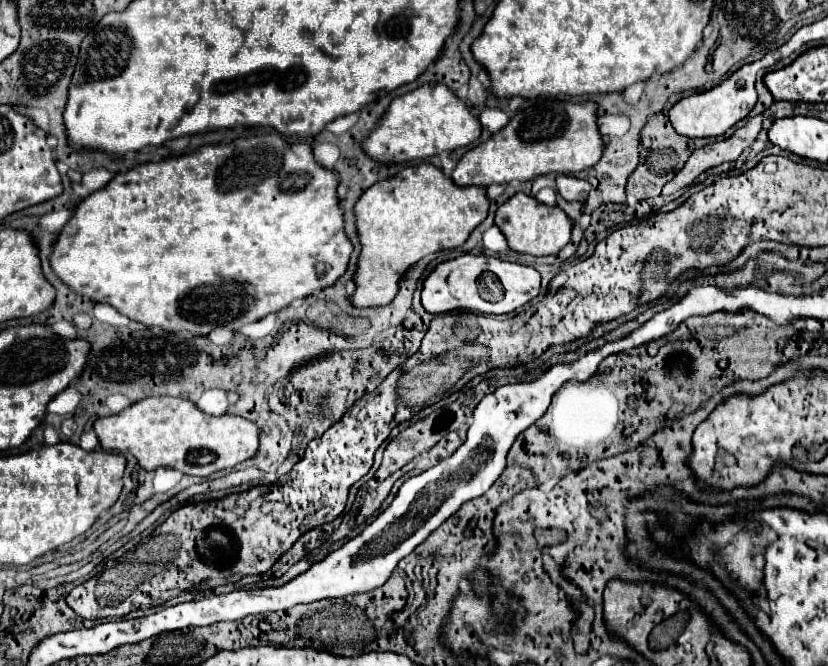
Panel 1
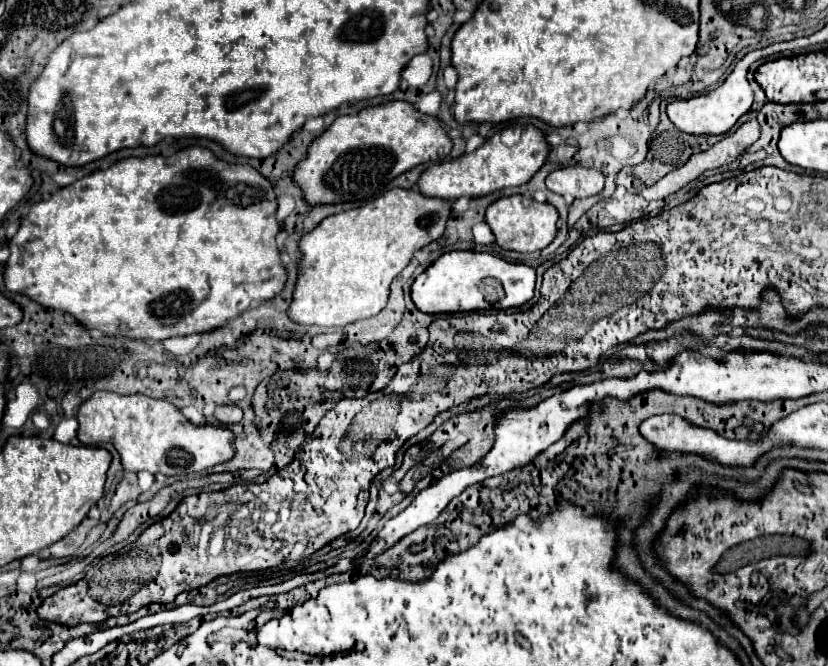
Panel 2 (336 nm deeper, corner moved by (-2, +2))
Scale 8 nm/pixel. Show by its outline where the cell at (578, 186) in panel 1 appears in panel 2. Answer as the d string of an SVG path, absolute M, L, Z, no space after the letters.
M562 167L546 177L546 187L564 197L592 197L604 187L604 175L598 169L586 167Z

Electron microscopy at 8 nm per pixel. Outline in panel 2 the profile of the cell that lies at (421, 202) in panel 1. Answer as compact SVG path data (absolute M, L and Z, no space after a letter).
M390 189L360 209L350 209L326 217L314 231L302 235L298 241L302 259L298 263L292 303L286 311L288 319L298 325L344 327L380 313L388 303L392 279L410 263L416 249L422 249L444 233L448 215L450 203L446 201L424 197L418 191Z

